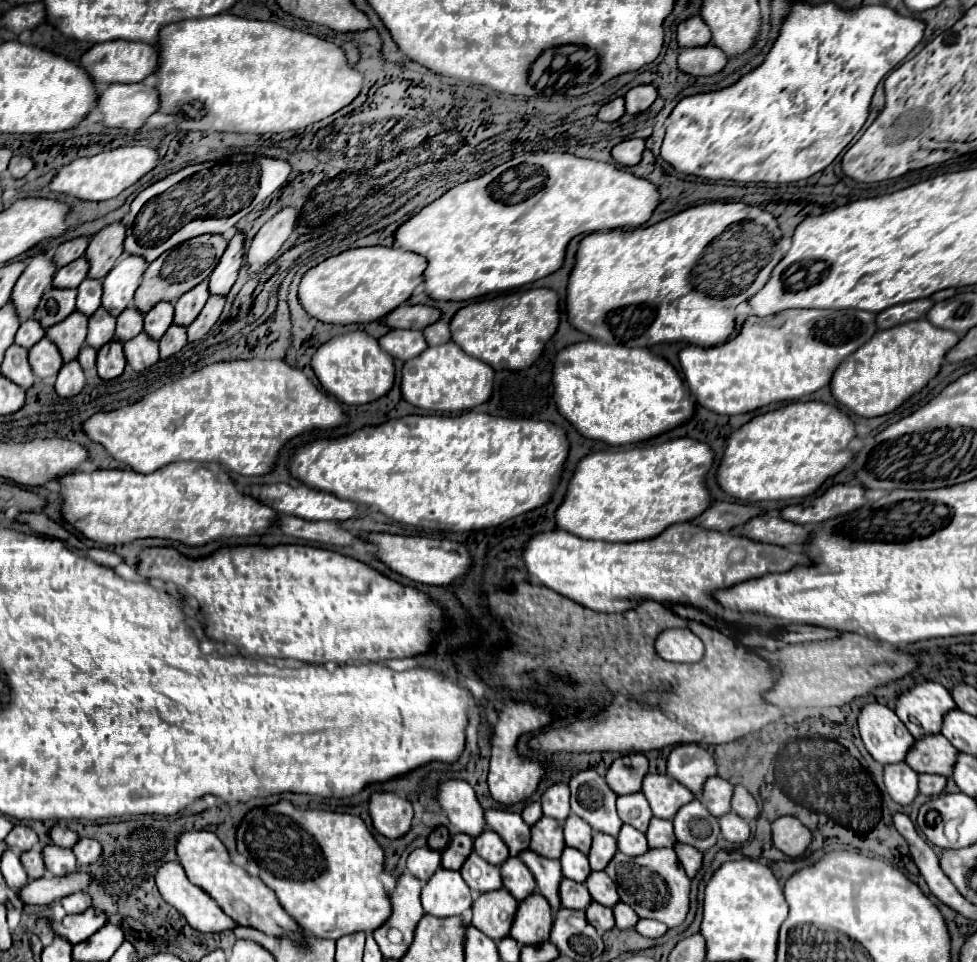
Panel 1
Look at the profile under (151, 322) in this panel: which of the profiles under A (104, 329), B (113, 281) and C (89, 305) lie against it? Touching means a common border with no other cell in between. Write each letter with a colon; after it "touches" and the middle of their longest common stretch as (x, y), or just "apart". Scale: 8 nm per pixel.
A: apart
B: apart
C: apart

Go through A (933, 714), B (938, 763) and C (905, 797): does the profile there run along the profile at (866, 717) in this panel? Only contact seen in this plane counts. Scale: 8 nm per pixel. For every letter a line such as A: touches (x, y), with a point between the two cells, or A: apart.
A: touches (904, 724)
B: touches (909, 748)
C: touches (894, 763)

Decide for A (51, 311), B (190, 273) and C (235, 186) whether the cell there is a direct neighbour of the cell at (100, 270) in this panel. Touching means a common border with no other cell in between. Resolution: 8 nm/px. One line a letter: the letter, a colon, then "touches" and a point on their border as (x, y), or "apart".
A: apart
B: apart
C: touches (125, 235)

